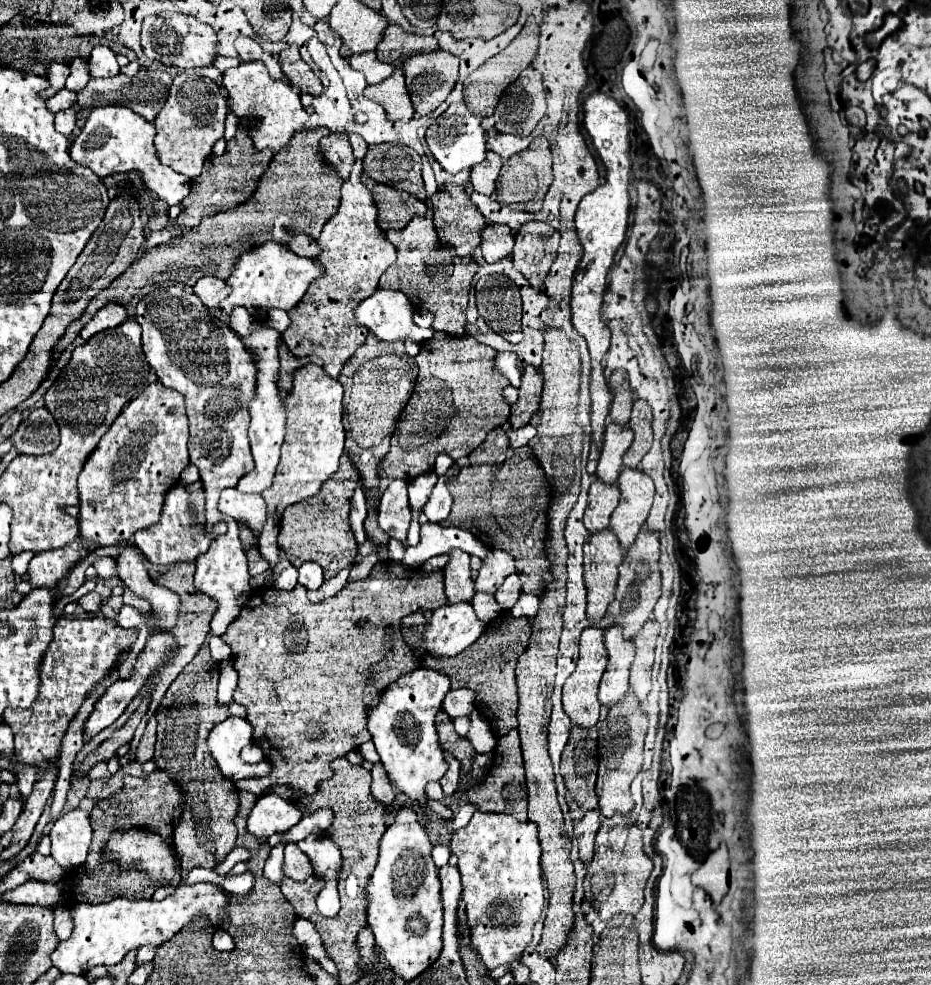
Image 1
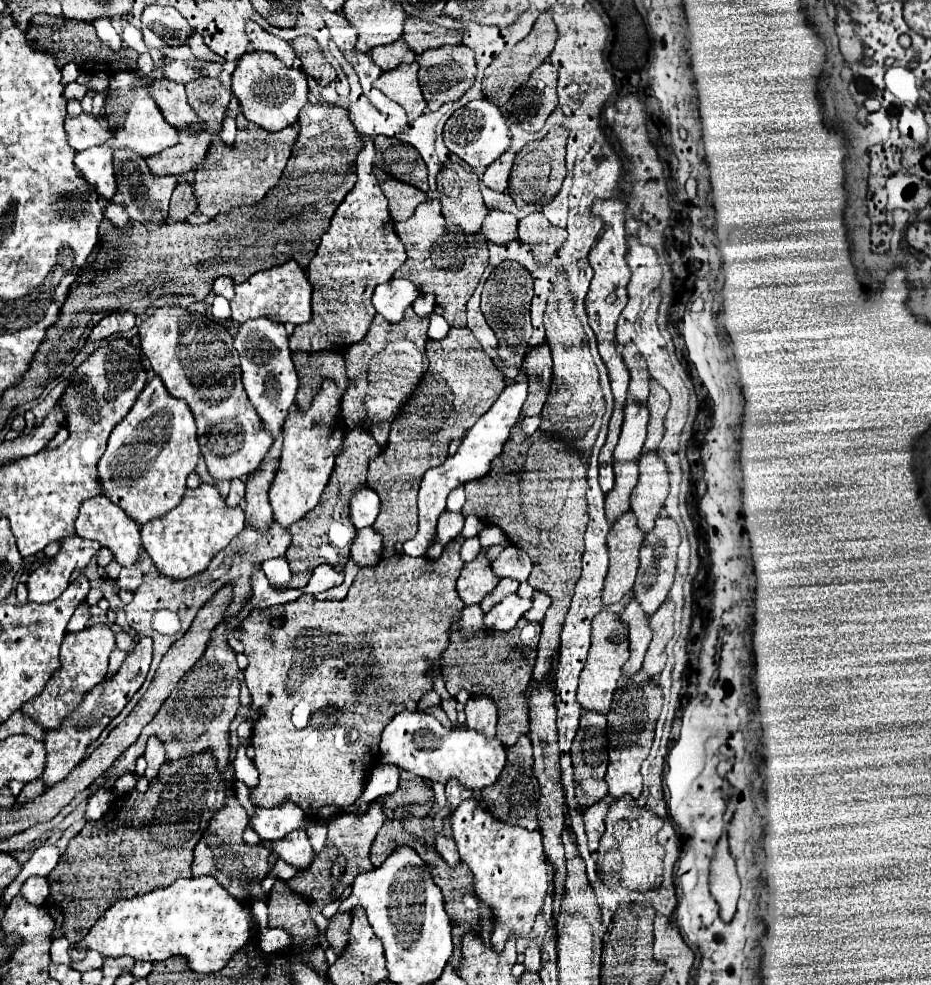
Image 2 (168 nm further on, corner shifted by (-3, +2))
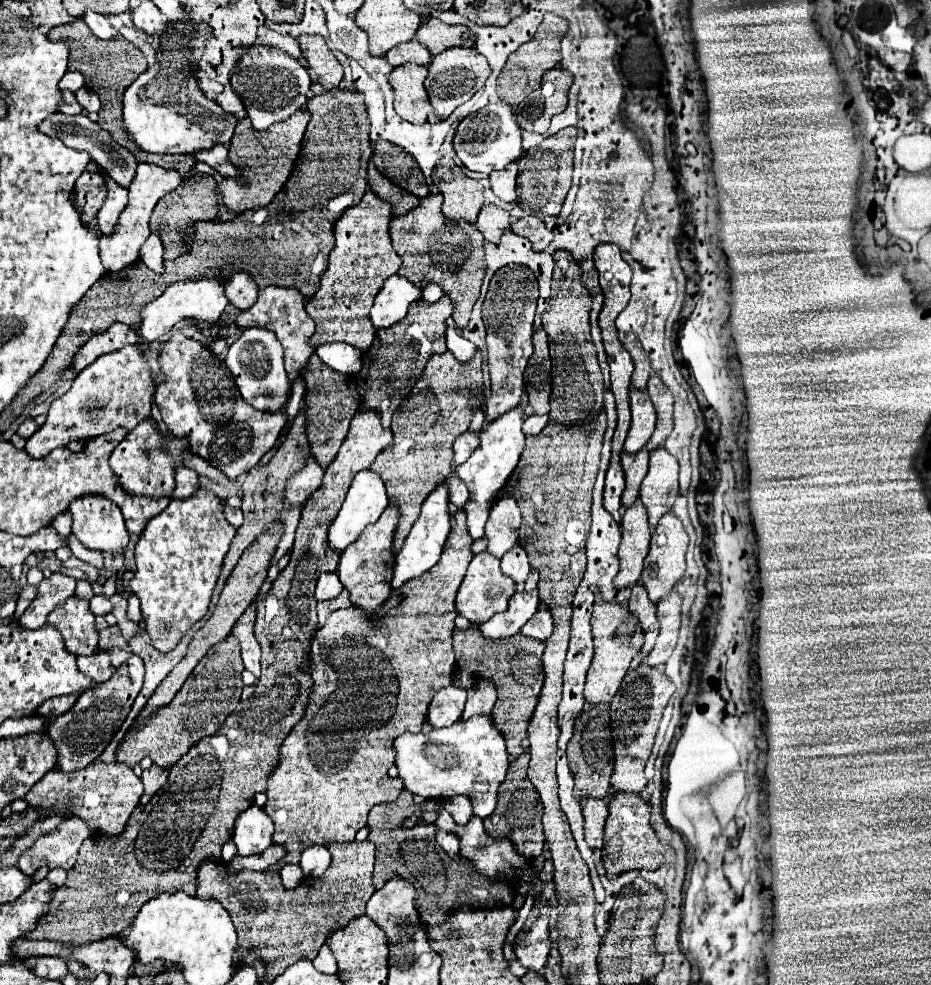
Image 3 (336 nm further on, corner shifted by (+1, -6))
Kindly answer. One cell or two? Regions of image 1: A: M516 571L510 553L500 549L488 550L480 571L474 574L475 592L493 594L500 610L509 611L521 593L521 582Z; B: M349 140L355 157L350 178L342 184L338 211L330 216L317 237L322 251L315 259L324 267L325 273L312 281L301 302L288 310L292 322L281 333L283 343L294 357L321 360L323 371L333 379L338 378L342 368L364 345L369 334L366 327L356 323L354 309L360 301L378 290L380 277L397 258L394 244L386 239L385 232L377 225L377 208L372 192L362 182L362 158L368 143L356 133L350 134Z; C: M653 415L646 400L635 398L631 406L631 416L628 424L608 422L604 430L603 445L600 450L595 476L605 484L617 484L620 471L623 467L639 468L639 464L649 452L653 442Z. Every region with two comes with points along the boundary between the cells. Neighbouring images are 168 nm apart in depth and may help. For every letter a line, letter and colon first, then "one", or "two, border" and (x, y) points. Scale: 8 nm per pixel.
A: two, border (515, 574), (509, 574), (492, 593)
B: one
C: two, border (628, 424), (633, 439), (621, 458), (623, 466)

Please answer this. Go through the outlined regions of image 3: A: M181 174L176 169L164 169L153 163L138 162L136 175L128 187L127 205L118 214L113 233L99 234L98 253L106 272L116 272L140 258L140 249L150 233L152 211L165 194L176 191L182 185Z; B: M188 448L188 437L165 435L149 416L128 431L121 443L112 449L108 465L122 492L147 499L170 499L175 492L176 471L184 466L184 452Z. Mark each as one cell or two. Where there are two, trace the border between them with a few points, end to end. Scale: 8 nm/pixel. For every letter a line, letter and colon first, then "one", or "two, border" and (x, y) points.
A: one
B: one

